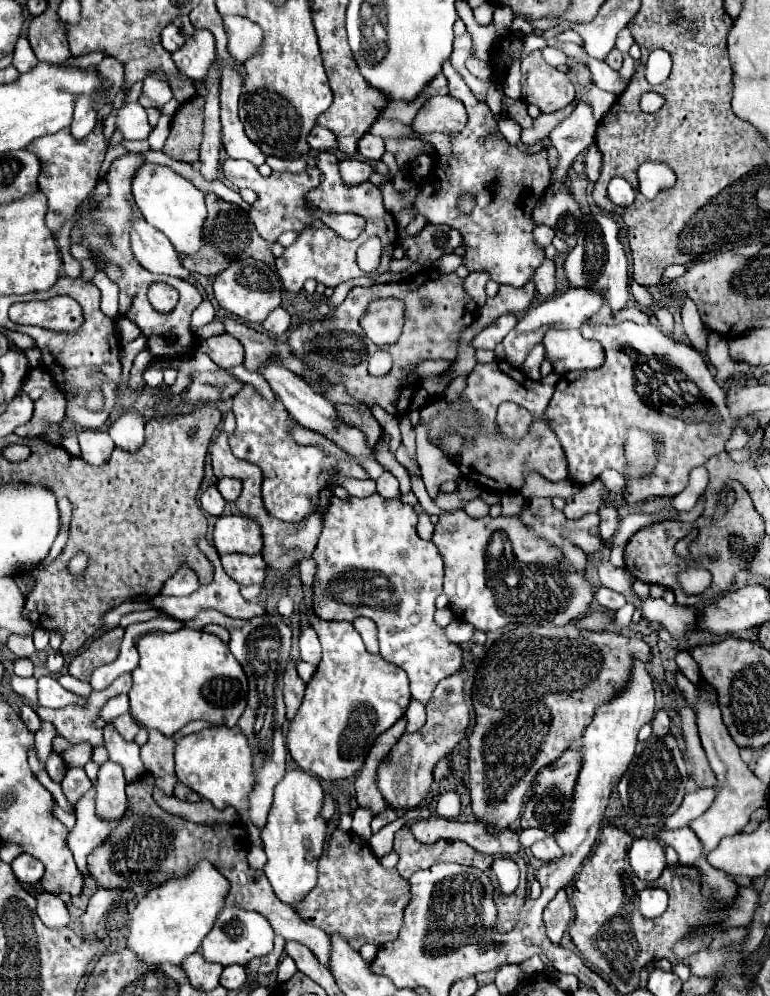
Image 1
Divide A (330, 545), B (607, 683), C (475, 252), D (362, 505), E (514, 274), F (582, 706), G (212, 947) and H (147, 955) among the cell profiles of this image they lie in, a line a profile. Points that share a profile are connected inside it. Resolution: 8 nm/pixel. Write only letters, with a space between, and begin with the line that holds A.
A D
B F
C E
G
H

